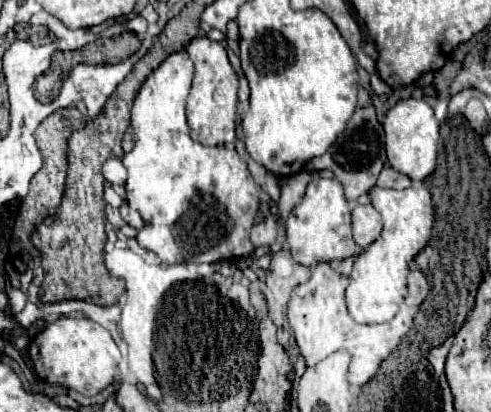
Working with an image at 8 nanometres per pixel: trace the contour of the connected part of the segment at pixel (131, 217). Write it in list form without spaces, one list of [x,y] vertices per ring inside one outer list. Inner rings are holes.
[[[126,203],[120,207],[120,213],[122,213],[122,217],[124,217],[124,221],[126,221],[128,225],[132,225],[132,227],[136,227],[136,229],[142,229],[142,227],[144,227],[144,219],[140,217],[140,213],[136,213],[134,209],[130,209]]]

